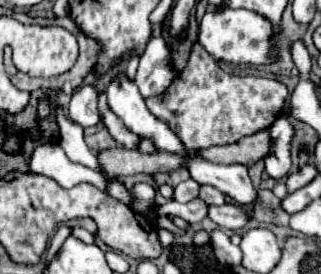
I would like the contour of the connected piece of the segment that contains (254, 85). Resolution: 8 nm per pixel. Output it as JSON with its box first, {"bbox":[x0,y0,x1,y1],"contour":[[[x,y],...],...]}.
{"bbox":[145,43,287,149],"contour":[[[197,43],[187,67],[157,97],[145,99],[147,109],[181,139],[185,149],[205,149],[211,145],[235,143],[241,137],[267,129],[281,113],[287,89],[277,79],[237,77],[225,73],[213,57]]]}

